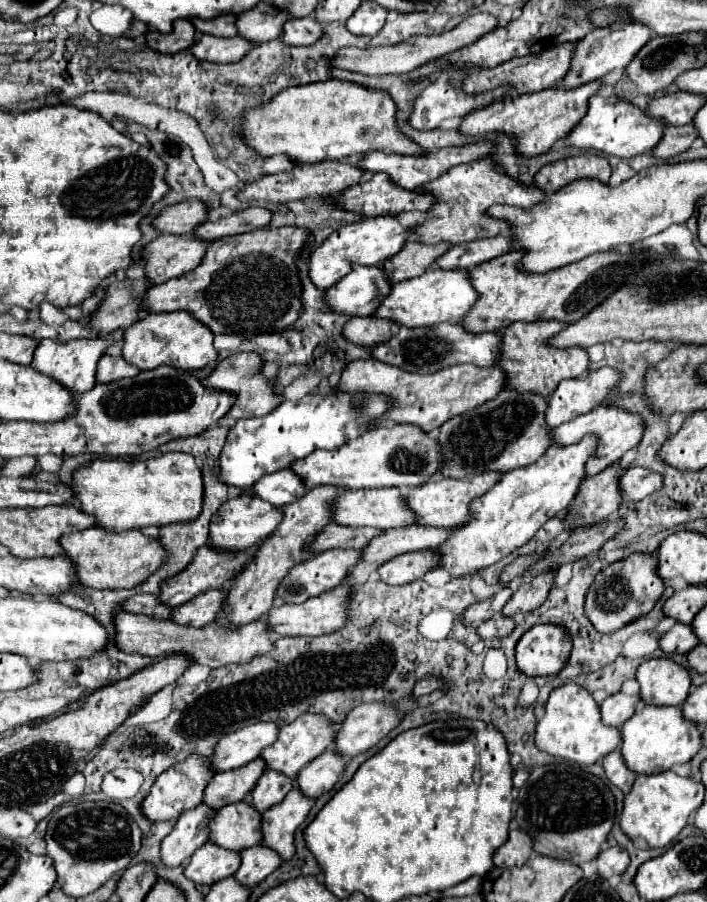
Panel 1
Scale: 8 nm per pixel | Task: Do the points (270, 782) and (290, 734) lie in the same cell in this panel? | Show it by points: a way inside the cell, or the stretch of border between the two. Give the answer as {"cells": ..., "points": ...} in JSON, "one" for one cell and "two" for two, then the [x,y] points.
{"cells":"two","points":[[265,770],[275,770],[276,772],[281,772],[283,775],[293,777],[293,779],[296,780]]}

